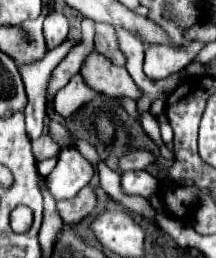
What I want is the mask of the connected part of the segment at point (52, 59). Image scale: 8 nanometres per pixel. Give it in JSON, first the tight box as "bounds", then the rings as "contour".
{"bounds":[18,42,72,140],"contour":[[[64,42],[60,48],[54,48],[48,52],[44,58],[18,66],[26,96],[28,96],[28,106],[24,110],[26,114],[26,132],[30,140],[36,140],[42,134],[44,128],[44,116],[46,116],[46,88],[48,80],[52,76],[52,70],[58,66],[58,62],[70,52],[72,42]]]}

